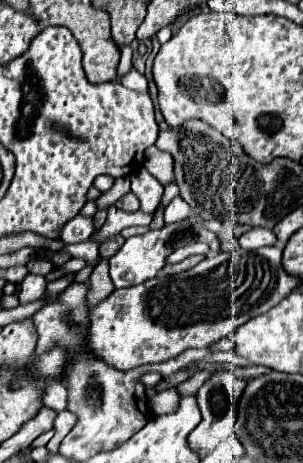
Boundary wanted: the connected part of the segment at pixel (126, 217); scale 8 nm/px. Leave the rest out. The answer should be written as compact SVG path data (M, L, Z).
M108 205L106 211L108 211L108 219L106 219L104 227L98 229L92 235L92 241L96 241L98 245L104 243L106 239L110 239L112 235L118 235L124 227L130 227L130 225L150 225L150 221L152 221L152 215L146 215L146 213L142 215L142 211L126 213L126 211L118 209L116 205Z

